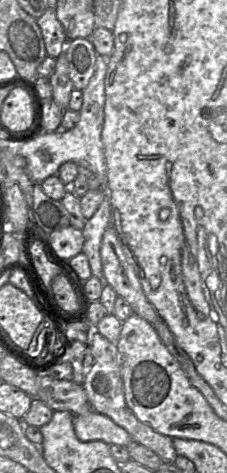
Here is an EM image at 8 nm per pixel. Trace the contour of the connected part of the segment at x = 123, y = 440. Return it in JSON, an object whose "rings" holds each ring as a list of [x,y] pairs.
{"rings":[[[93,409],[74,415],[73,426],[76,437],[83,442],[100,440],[108,445],[127,446],[132,441],[125,429]]]}

